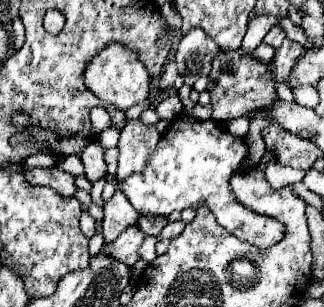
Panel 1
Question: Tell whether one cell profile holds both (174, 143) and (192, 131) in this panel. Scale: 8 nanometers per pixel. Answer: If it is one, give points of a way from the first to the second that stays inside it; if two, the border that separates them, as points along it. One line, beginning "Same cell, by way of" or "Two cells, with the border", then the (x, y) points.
Same cell, by way of (183, 140)

